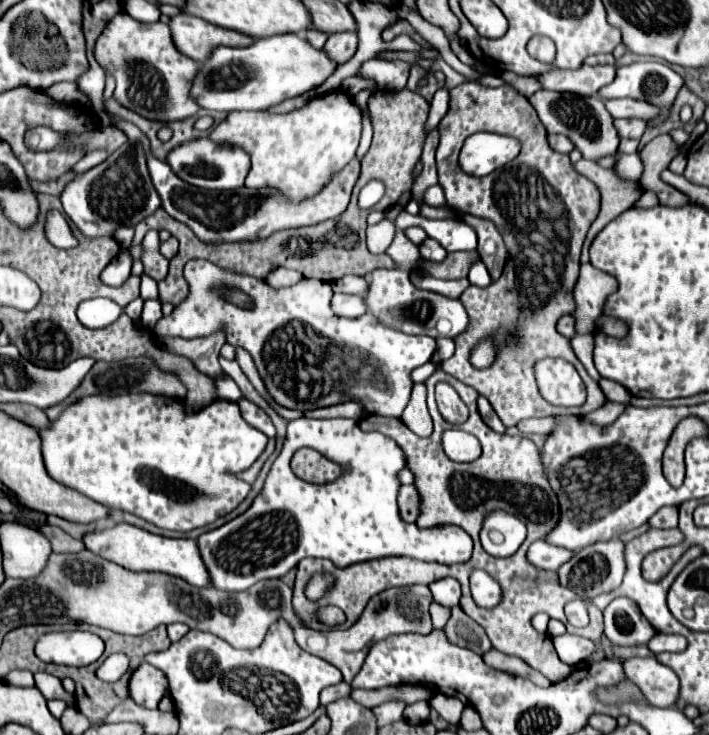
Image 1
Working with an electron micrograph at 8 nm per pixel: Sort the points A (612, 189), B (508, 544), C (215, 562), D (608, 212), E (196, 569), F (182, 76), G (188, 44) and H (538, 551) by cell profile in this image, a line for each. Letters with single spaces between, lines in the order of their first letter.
A D
B
C
E
F
G
H

